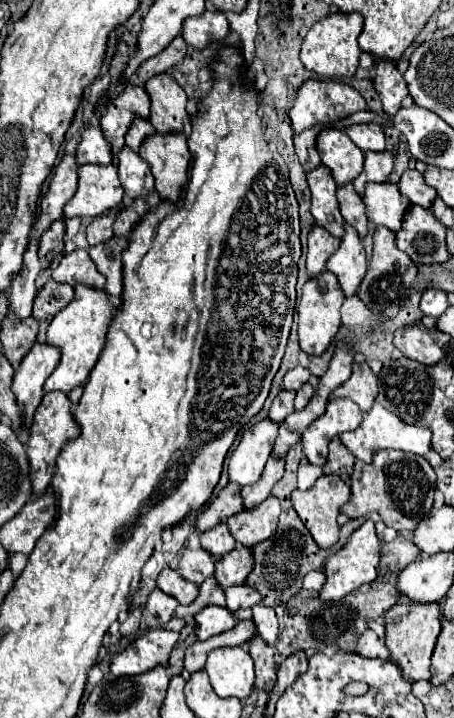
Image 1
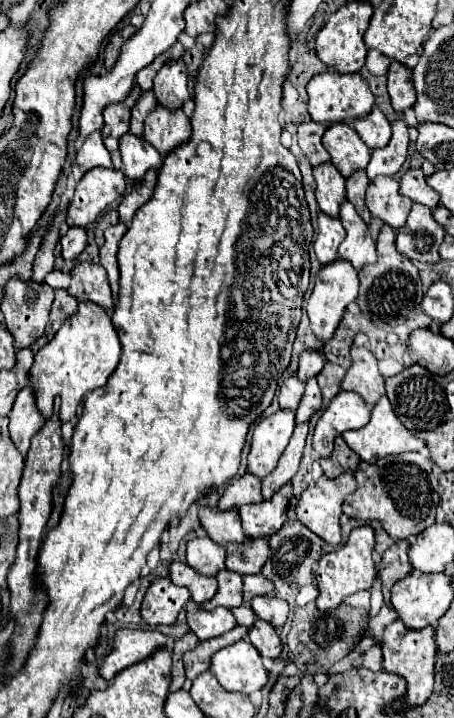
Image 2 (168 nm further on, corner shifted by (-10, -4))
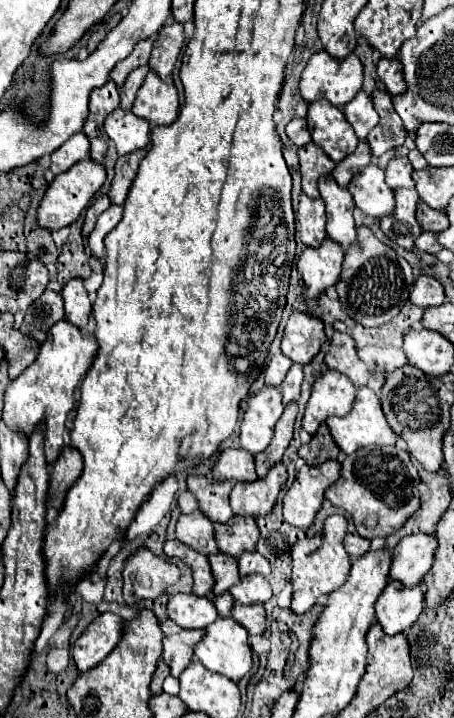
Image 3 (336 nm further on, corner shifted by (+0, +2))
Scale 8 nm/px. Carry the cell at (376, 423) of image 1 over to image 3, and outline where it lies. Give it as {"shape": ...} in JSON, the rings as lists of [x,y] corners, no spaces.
{"shape":[[[369,387],[357,389],[353,411],[347,417],[329,417],[325,423],[327,423],[335,443],[339,445],[339,449],[345,455],[355,453],[357,449],[367,447],[367,445],[395,445],[397,439],[399,439],[399,435],[389,427],[389,423],[385,419],[385,413],[381,409],[381,401],[379,401],[377,393],[371,391]]]}

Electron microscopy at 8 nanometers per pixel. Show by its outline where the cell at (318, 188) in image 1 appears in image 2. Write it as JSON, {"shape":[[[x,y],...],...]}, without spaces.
{"shape":[[[321,163],[315,167],[313,177],[317,183],[319,209],[329,217],[337,217],[339,205],[345,201],[345,177],[331,163]]]}

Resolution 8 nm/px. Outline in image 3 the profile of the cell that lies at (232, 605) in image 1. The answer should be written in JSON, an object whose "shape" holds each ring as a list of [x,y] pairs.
{"shape":[[[257,551],[241,553],[241,557],[239,557],[239,577],[247,577],[247,575],[253,575],[253,573],[269,577],[269,573],[271,573],[269,561],[265,561],[265,557],[261,557]]]}

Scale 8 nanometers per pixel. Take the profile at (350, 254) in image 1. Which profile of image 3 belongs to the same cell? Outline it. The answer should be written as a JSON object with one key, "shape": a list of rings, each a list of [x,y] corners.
{"shape":[[[323,177],[319,181],[321,199],[327,211],[327,237],[337,241],[343,249],[357,245],[357,227],[353,221],[353,197],[347,189],[335,185],[333,177]]]}

